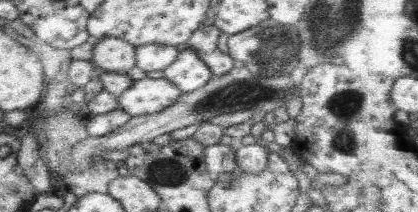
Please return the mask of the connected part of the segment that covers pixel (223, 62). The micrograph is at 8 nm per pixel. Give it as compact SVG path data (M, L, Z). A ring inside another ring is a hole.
M202 25L187 40L187 47L194 49L197 55L208 65L214 76L220 76L235 68L233 58L221 51L217 46L217 39L221 35L221 30L213 25Z

